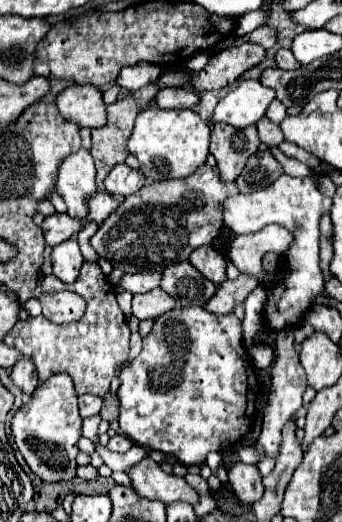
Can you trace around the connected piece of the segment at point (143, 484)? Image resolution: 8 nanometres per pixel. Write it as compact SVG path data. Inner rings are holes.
M142 459L138 465L128 469L128 475L132 479L134 491L144 499L156 499L164 505L174 501L186 501L190 505L198 503L198 493L182 477L164 473L152 459Z

